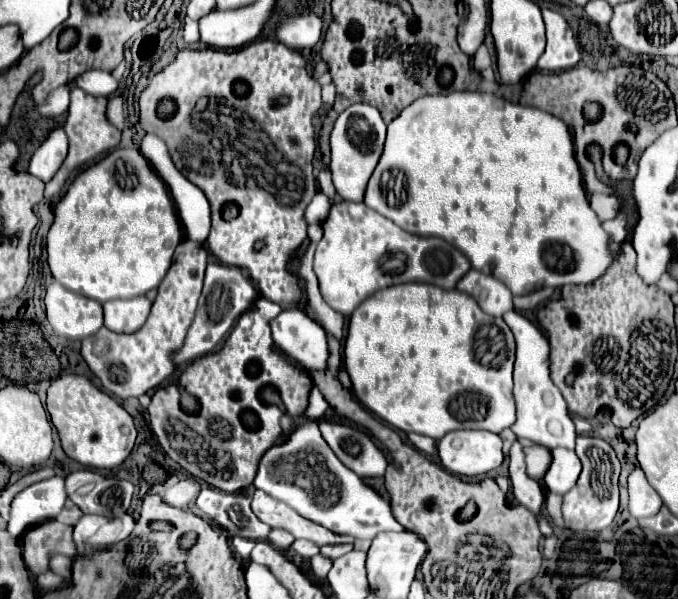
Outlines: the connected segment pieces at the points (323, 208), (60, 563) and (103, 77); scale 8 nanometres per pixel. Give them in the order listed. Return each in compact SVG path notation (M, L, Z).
M319 190L315 196L313 196L313 202L305 208L305 220L309 226L319 226L325 218L327 218L327 210L331 208L331 202L329 198Z
M55 554L51 556L51 570L68 581L71 578L71 560L67 556Z
M93 69L77 78L77 86L95 96L109 96L117 90L117 80L111 76L111 72Z

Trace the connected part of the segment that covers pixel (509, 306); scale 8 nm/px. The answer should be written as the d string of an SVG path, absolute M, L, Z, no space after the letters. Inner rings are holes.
M467 272L467 276L459 280L457 290L473 296L479 308L483 308L483 312L491 316L503 316L505 312L513 310L513 294L509 292L509 288L497 278L487 276L483 272Z

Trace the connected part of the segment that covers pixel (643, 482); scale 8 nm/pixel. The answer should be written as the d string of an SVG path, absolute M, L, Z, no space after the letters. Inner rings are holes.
M635 468L635 472L629 474L629 512L635 518L653 516L661 508L659 494L649 486L645 474L641 468Z

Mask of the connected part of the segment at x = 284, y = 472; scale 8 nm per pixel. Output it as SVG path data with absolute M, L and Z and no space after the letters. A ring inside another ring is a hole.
M313 386L311 396L309 396L309 408L305 412L305 422L297 430L293 430L291 436L283 444L275 444L273 448L269 448L265 452L265 456L261 458L255 482L253 482L255 488L265 490L267 494L271 494L277 500L283 500L293 510L297 510L303 518L313 520L313 522L317 522L317 524L321 524L321 526L325 526L325 528L329 528L331 532L337 532L337 534L349 534L353 538L373 540L379 532L403 530L403 526L393 518L389 502L385 502L373 488L369 488L353 470L343 466L339 462L339 458L333 454L333 450L327 446L327 442L321 438L321 432L317 428L317 420L323 416L327 406L329 404L325 402L319 388Z

